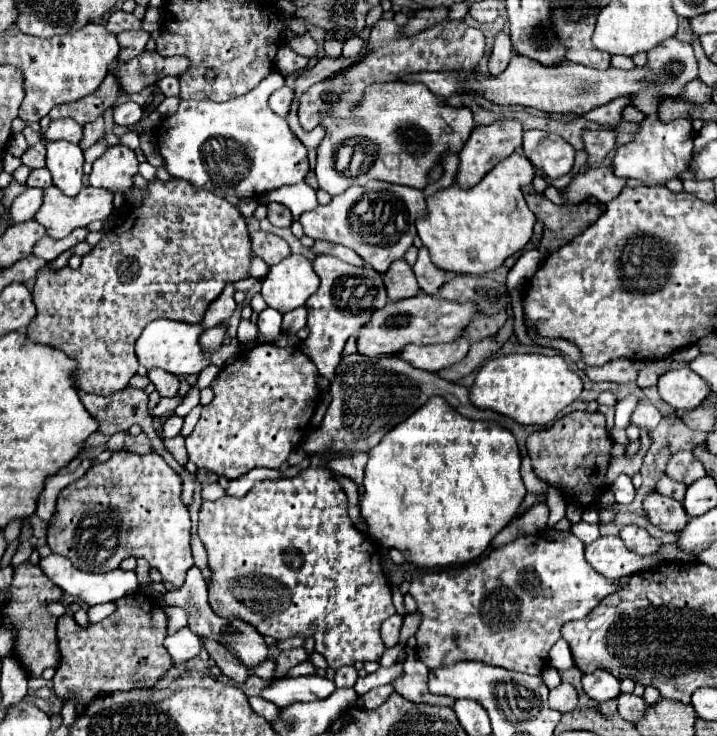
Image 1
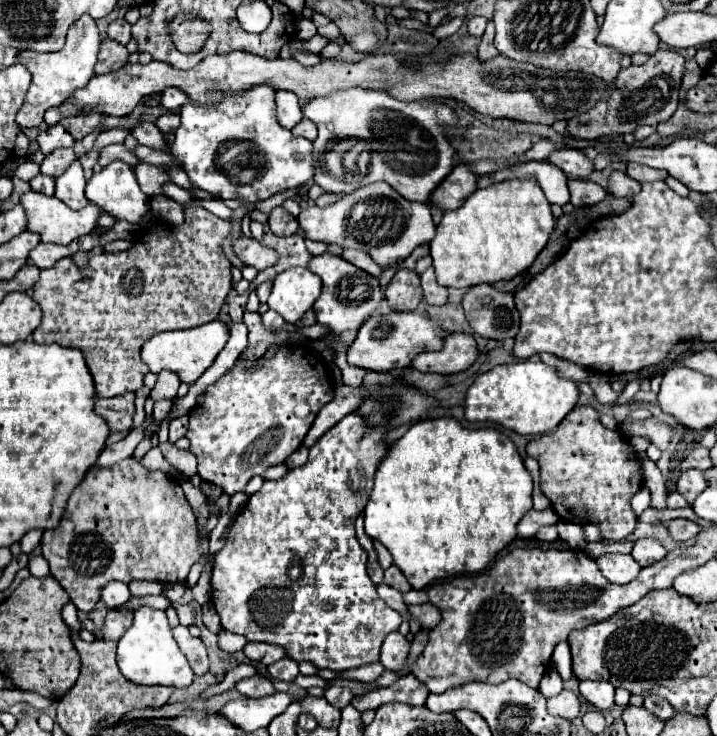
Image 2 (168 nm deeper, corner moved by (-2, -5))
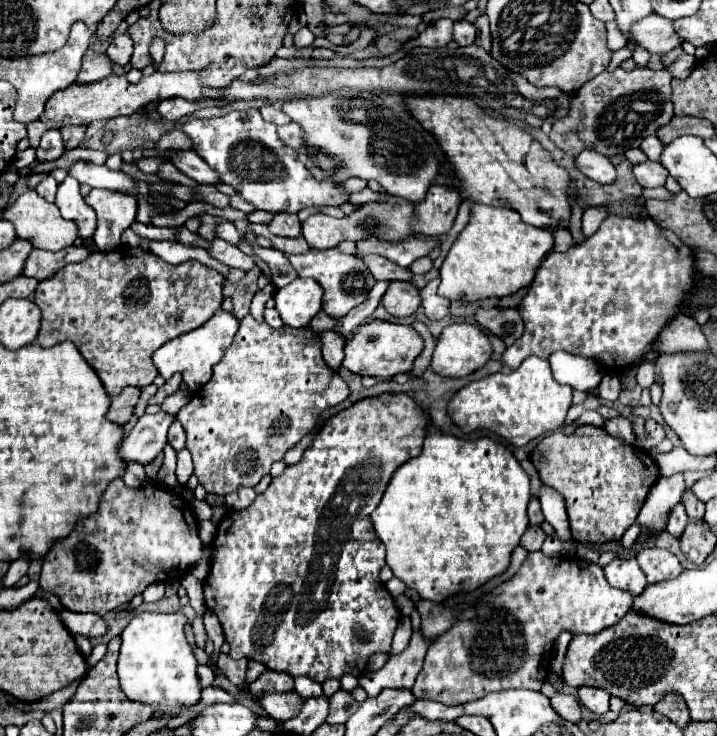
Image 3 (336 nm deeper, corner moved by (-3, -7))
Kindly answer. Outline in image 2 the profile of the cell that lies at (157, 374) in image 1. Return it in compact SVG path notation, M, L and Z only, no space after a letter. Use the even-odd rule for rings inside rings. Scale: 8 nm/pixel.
M162 370L162 372L158 374L156 386L154 386L152 392L150 392L150 398L152 398L154 402L158 402L158 400L174 400L176 394L178 394L178 386L180 386L180 378L178 378L174 372Z

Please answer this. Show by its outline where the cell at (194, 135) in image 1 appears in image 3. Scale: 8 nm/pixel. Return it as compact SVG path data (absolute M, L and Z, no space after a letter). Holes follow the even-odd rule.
M255 108L209 120L189 118L189 122L183 124L183 132L193 140L195 152L219 172L221 180L233 186L259 210L297 214L307 206L341 206L349 202L345 186L329 180L315 180L297 158L297 150L287 148L277 134L277 126L265 122Z

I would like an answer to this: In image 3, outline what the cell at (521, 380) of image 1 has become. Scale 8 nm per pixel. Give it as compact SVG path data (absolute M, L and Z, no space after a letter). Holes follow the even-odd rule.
M537 356L527 358L517 370L511 372L497 372L497 374L489 374L481 380L475 380L471 384L467 384L465 388L461 388L447 404L447 414L453 420L453 424L457 424L465 434L471 434L473 430L491 430L497 436L505 438L507 442L511 442L513 446L525 446L527 442L539 438L545 432L553 432L559 430L565 422L567 410L571 406L571 386L559 384L553 376L551 376L551 368L549 362Z

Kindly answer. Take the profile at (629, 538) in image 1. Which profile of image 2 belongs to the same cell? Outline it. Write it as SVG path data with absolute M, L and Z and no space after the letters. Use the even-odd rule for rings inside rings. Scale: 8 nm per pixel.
M642 538L642 540L634 542L632 556L642 566L650 566L650 564L654 564L654 562L658 562L658 560L662 560L666 556L666 548L654 538Z

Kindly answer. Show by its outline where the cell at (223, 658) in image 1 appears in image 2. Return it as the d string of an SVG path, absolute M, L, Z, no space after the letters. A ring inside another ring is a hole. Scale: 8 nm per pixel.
M256 674L256 676L252 676L252 678L244 678L244 680L236 682L236 686L234 686L234 688L236 688L242 696L248 696L248 698L268 696L268 694L276 692L276 690L272 688L270 680L268 680L268 678L264 678L264 676L260 676L260 674Z

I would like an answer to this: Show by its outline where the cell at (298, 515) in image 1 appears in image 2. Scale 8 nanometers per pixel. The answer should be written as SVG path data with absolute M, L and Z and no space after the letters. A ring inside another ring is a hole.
M348 414L344 416L336 426L332 426L312 448L310 448L310 458L304 466L300 468L292 468L284 478L280 480L266 480L262 484L262 488L252 494L244 506L244 510L238 514L238 518L234 520L234 524L230 526L230 534L228 540L224 544L222 550L218 550L214 554L214 570L212 570L212 590L210 590L210 602L216 608L218 616L220 616L220 624L222 630L232 632L232 634L242 634L248 638L248 642L270 642L270 644L280 644L288 650L290 658L302 662L308 660L312 662L316 668L330 668L334 672L342 672L342 670L352 670L352 668L360 668L366 664L374 664L380 658L380 646L386 638L386 634L398 630L402 616L400 612L392 610L390 606L384 604L384 600L378 596L376 592L376 584L370 580L368 576L368 554L366 550L360 546L356 532L354 532L354 520L356 516L362 512L362 508L366 506L368 494L372 490L372 476L376 466L380 464L378 460L382 460L386 454L386 446L384 446L384 432L380 430L370 430L364 426L362 418L356 414Z

